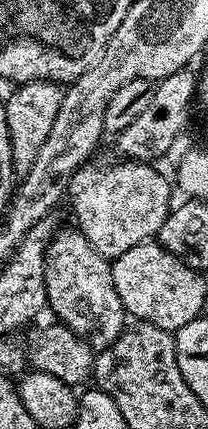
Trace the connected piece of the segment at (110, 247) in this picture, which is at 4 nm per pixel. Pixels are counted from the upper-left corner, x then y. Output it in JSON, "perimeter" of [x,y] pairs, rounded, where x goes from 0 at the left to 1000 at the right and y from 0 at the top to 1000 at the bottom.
{"perimeter":[[[654,373],[577,375],[582,378],[543,378],[529,387],[447,387],[452,382],[385,387],[375,396],[351,401],[351,413],[332,420],[332,438],[322,445],[327,469],[351,469],[351,499],[370,506],[370,517],[361,517],[365,534],[385,536],[394,550],[423,559],[438,569],[438,578],[457,578],[457,587],[476,587],[476,597],[529,606],[591,597],[591,587],[611,587],[611,578],[649,578],[649,569],[750,557],[764,531],[784,531],[784,513],[803,513],[822,487],[822,469],[813,471],[813,434],[822,443],[817,417],[808,424],[808,420],[750,396],[750,385],[712,378],[663,378]]]}

